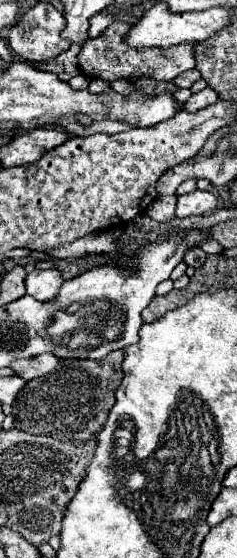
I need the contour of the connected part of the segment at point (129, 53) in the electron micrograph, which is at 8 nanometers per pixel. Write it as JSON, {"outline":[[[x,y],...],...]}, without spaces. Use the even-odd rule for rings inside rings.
{"outline":[[[113,22],[99,38],[85,42],[79,52],[79,68],[87,78],[101,78],[113,82],[117,78],[133,78],[133,76],[151,76],[155,80],[173,80],[185,70],[195,68],[195,46],[197,42],[185,42],[171,48],[131,48],[125,38],[133,24]]]}

